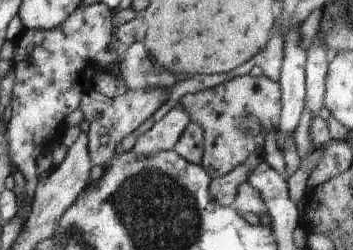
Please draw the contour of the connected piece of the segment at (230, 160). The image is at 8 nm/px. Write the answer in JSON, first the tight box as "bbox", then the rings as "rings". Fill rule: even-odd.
{"bbox":[178,75,283,178],"rings":[[[243,75],[239,77],[234,77],[229,81],[220,83],[219,85],[210,87],[203,91],[198,91],[196,93],[187,93],[181,97],[178,102],[183,109],[188,113],[191,122],[200,125],[203,129],[203,162],[202,166],[207,169],[211,178],[218,178],[229,173],[233,168],[241,165],[246,157],[257,149],[257,146],[263,146],[268,144],[268,132],[272,132],[275,129],[278,132],[280,126],[280,119],[283,118],[283,89],[281,84],[262,76],[256,78],[253,75]],[[251,113],[255,115],[261,124],[261,136],[256,137],[252,134],[245,134],[236,128],[238,119],[246,114]]]}

